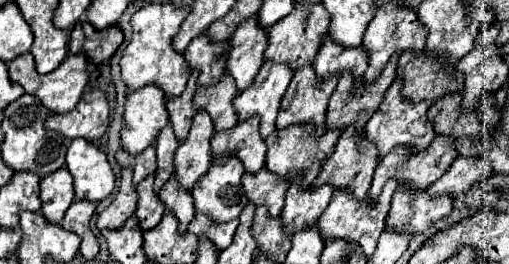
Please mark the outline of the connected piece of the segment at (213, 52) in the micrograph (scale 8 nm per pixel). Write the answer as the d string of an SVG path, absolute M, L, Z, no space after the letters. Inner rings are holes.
M203 33L199 37L195 37L187 49L185 49L185 57L189 61L189 65L193 69L199 69L199 85L209 85L215 83L221 75L221 71L225 69L225 51L229 41L221 41L221 43L211 43L209 37Z

